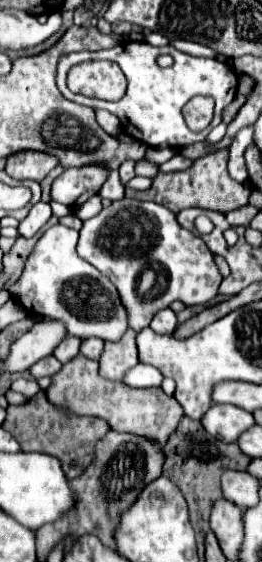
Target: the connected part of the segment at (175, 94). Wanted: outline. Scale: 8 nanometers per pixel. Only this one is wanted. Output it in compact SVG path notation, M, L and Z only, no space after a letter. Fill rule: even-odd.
M123 41L113 49L103 49L103 51L77 51L77 53L67 53L61 55L59 63L57 63L57 87L59 91L75 101L75 103L83 103L87 107L99 107L99 109L107 109L111 111L115 117L119 117L121 121L121 129L137 139L137 141L145 141L145 145L149 147L159 147L159 145L167 145L167 147L185 147L197 141L203 141L207 137L207 133L217 127L221 123L221 111L233 101L235 97L235 89L237 89L237 73L223 61L219 59L207 59L207 57L193 57L187 53L177 51L175 47L167 45L167 47L153 47L147 41ZM167 53L175 59L175 63L167 69L161 69L155 59ZM91 59L111 59L115 61L121 71L127 77L127 93L123 95L123 99L119 99L117 103L111 101L101 101L101 99L93 99L93 97L85 97L85 95L77 95L71 93L65 85L65 77L67 71L81 63L81 61L91 61ZM195 95L209 95L215 99L215 115L213 121L207 129L203 129L201 133L193 133L189 131L189 127L183 121L181 109L183 105L195 97Z

